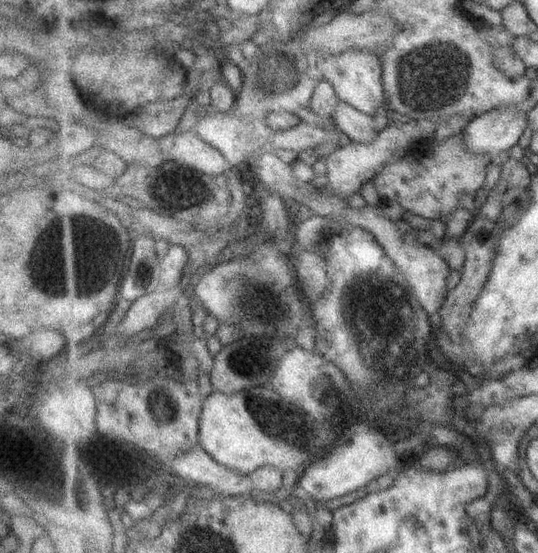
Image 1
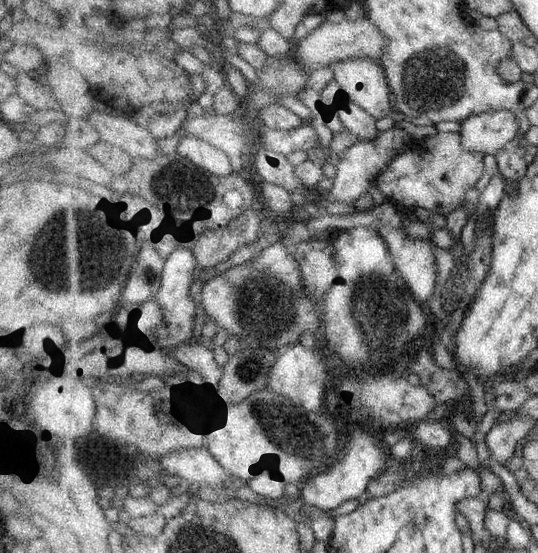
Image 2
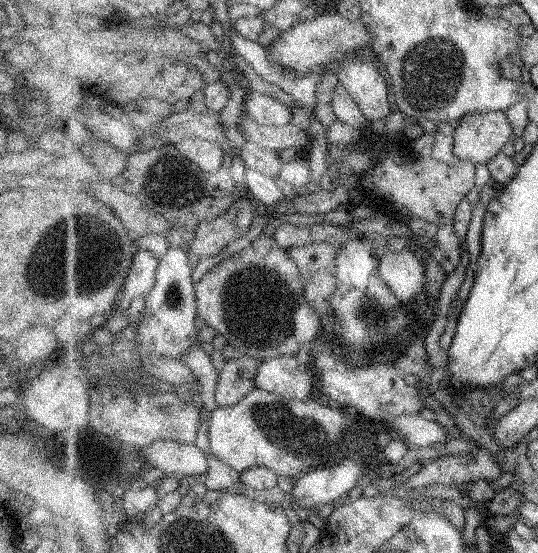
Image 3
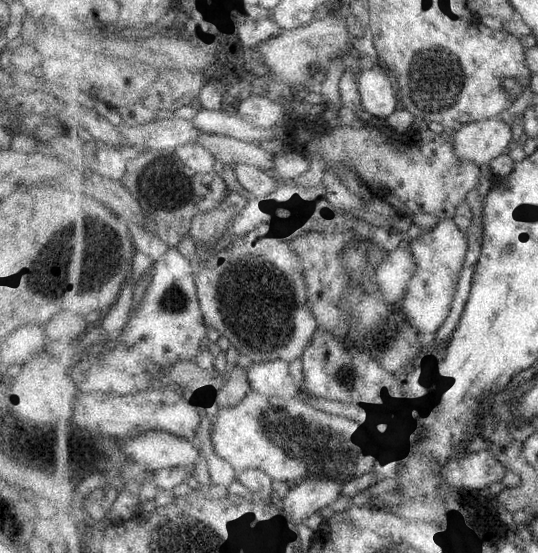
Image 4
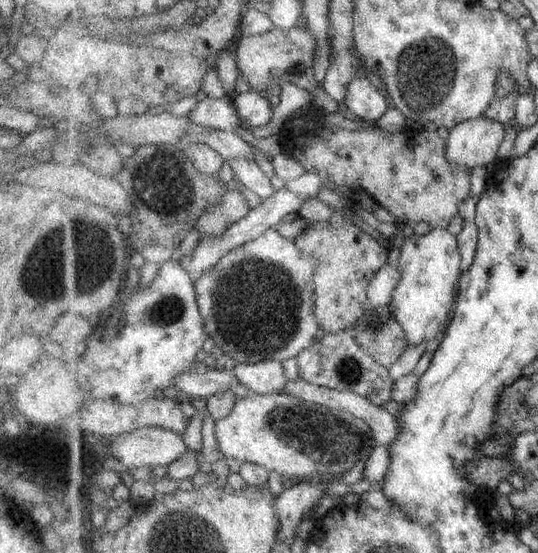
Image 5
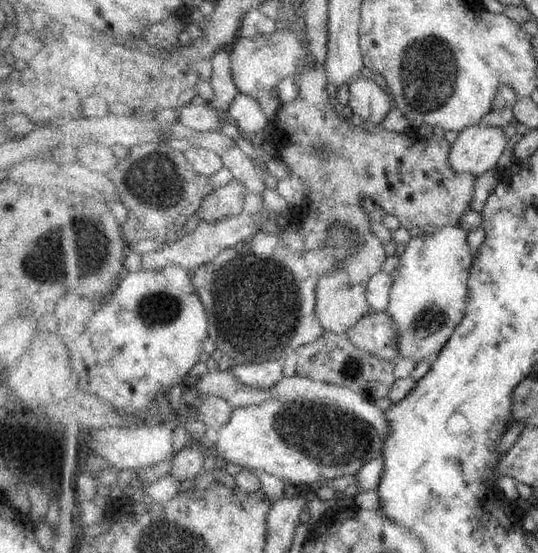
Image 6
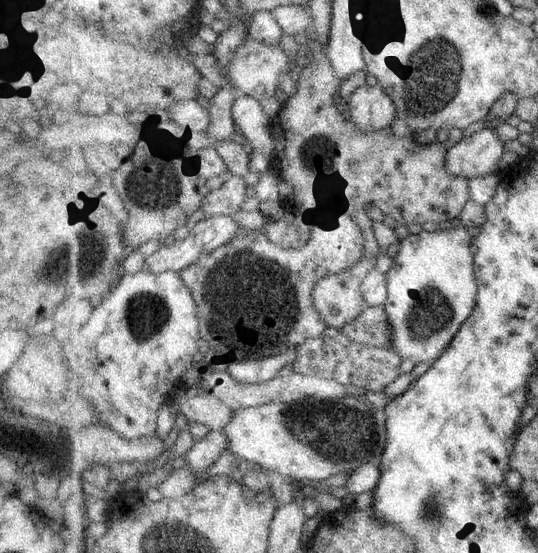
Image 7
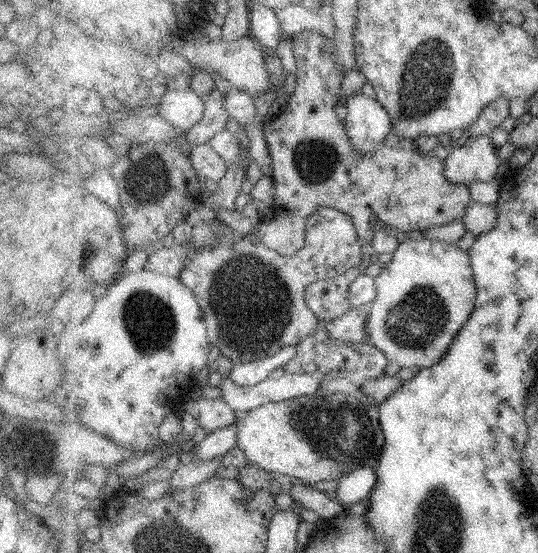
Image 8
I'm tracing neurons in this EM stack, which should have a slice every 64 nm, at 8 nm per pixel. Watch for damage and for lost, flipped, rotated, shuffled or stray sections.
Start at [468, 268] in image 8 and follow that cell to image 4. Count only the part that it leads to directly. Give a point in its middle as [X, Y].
[440, 256]

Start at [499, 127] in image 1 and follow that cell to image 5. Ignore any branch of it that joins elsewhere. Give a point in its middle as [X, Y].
[476, 142]

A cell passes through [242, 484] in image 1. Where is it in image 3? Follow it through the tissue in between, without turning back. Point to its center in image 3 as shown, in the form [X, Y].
[175, 459]

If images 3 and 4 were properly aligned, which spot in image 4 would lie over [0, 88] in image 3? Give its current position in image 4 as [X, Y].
[2, 93]

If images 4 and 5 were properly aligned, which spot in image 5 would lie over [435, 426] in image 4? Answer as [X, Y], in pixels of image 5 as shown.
[432, 426]

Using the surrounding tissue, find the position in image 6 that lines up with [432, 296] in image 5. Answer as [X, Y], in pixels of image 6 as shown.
[438, 296]

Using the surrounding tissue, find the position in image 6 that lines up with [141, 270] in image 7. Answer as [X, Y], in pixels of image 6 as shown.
[143, 267]

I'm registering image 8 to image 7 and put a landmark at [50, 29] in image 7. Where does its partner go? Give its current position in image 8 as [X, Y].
[42, 31]

